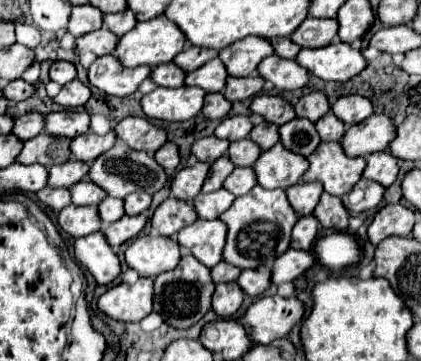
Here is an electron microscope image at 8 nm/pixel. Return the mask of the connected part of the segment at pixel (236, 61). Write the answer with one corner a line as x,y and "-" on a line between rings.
245,37
243,41
235,41
235,45
223,49
223,53
219,53
219,59
225,65
227,75
249,77
267,55
273,55
269,41
263,41
261,37

